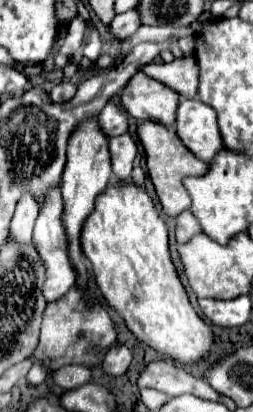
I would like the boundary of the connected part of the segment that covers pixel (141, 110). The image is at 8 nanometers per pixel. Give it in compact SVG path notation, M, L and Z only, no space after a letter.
M137 72L121 92L123 108L137 120L155 120L167 128L175 126L179 94L165 84Z

